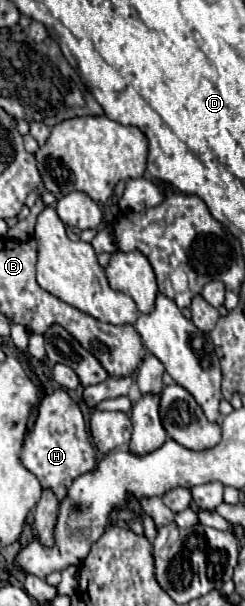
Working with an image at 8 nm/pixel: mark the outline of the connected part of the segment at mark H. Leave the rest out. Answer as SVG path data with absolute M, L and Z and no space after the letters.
M60 388L40 402L34 428L22 446L22 464L40 480L42 488L52 488L58 500L66 496L70 484L80 474L96 468L96 450L90 444L84 416L66 390Z

